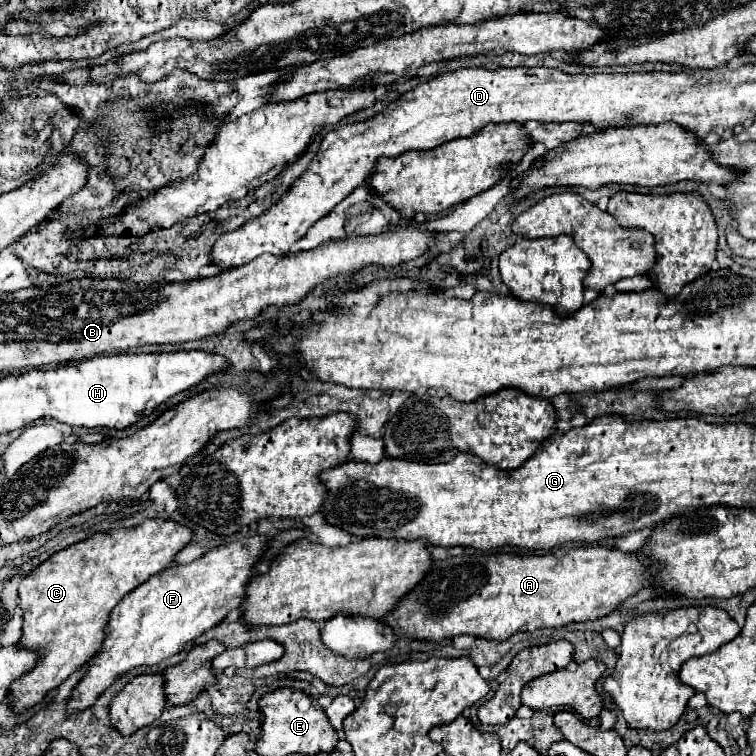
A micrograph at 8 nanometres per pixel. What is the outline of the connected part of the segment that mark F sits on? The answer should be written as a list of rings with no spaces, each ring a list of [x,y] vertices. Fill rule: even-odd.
[[[247,536],[213,548],[191,564],[175,564],[129,592],[113,608],[105,626],[101,650],[89,662],[85,676],[71,692],[67,704],[69,714],[91,708],[111,684],[133,668],[159,664],[161,660],[183,652],[187,644],[217,626],[245,600],[245,584],[251,580],[253,566],[265,550],[265,536]]]

